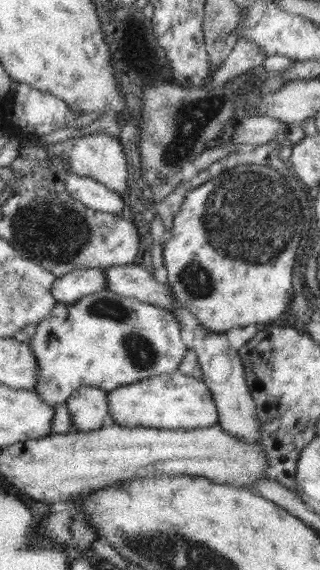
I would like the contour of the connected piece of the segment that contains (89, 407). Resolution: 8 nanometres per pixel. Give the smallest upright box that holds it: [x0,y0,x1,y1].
[65,386,108,431]

